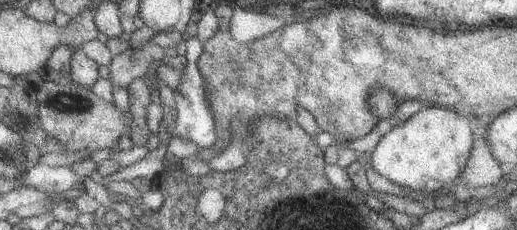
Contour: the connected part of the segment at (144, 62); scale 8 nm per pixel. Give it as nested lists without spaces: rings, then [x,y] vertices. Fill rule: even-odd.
[[[152,39],[139,48],[127,48],[114,56],[113,63],[108,67],[111,78],[109,82],[127,88],[132,80],[144,78],[162,64],[164,56],[167,56],[165,47]]]

